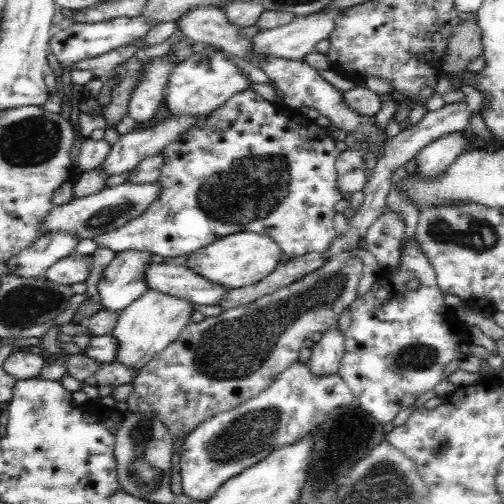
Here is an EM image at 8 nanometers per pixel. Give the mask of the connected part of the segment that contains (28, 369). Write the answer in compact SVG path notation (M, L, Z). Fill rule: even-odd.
M14 349L14 352L2 361L2 368L16 380L24 380L37 377L45 362L46 357L38 350Z

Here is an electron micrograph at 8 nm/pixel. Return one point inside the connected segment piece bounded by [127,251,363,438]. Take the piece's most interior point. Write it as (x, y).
(214, 365)

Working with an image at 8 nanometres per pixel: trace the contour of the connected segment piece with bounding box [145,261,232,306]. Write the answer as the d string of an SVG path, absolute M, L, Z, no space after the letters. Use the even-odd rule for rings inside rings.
M174 261L150 262L145 268L145 281L147 288L202 306L216 306L232 290L231 287L210 282L185 265L176 265Z

